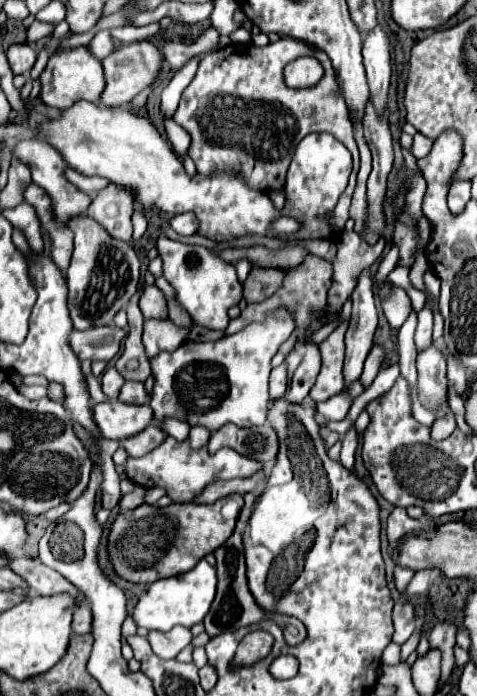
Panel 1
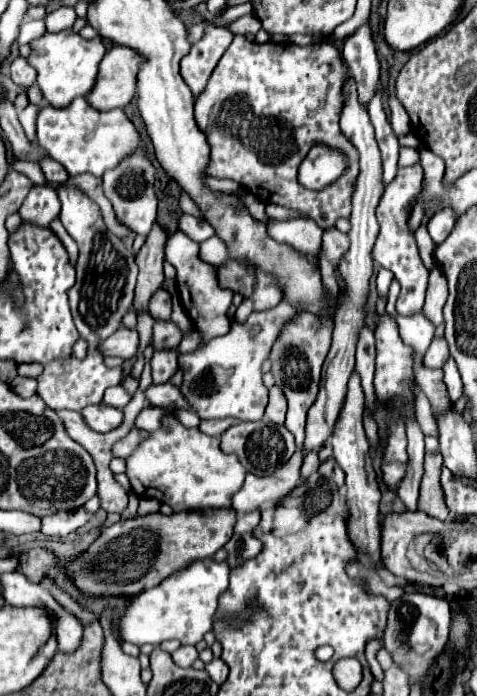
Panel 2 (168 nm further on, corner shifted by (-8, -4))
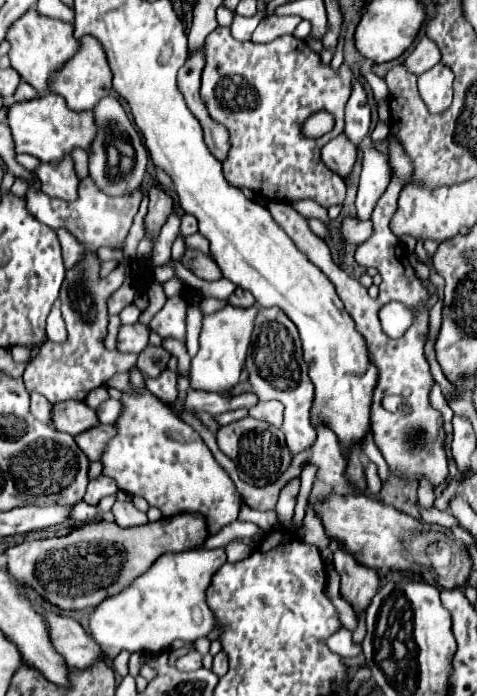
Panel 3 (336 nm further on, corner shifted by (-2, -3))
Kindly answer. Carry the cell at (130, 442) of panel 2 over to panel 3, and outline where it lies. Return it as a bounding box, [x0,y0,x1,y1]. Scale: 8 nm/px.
[74,424,114,462]

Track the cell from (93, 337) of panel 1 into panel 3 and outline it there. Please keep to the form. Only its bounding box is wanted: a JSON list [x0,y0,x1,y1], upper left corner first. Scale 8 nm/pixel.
[118,322,150,354]

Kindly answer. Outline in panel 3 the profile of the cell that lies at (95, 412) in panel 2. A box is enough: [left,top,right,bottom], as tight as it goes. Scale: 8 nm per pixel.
[52,400,98,436]

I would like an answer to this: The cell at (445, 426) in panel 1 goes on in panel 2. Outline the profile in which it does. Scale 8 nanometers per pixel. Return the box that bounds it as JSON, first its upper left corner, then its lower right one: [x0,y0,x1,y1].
[418,451,448,521]

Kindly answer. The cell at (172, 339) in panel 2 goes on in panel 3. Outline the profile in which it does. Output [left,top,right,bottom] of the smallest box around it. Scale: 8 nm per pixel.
[136,346,170,378]

